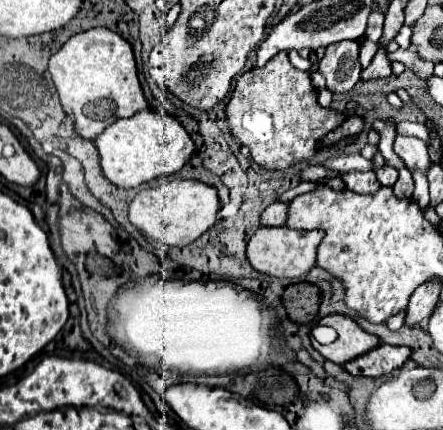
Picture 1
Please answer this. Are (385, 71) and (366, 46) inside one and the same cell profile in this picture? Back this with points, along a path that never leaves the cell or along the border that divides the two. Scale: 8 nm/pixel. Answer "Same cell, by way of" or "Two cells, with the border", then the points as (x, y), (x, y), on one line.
Two cells, with the border (362, 69), (366, 69), (371, 64), (371, 61), (373, 60), (373, 57), (376, 55), (376, 52), (378, 51), (378, 48), (380, 46)

